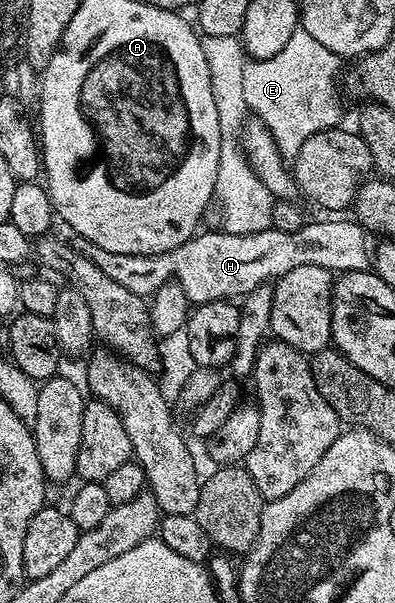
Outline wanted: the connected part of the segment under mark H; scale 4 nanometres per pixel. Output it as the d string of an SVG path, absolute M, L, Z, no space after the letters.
M340 216L329 217L329 222L305 221L298 232L263 230L253 234L223 234L221 230L209 229L208 234L197 232L187 238L178 248L161 254L123 254L106 252L81 234L72 234L70 246L75 253L90 260L99 269L142 299L151 299L156 290L174 281L185 290L189 303L222 302L236 300L269 280L281 278L299 266L314 264L329 272L367 270L372 265L374 253L369 231L359 222L343 222Z

